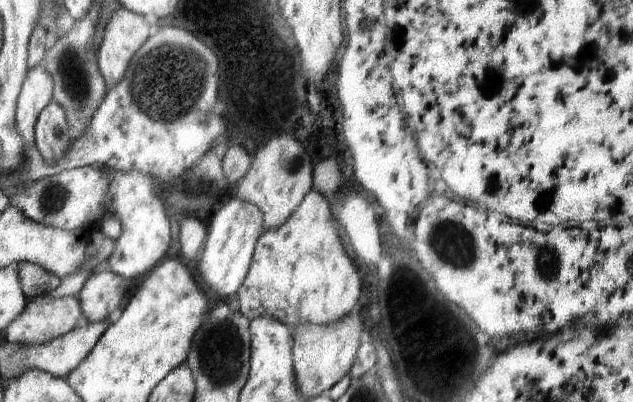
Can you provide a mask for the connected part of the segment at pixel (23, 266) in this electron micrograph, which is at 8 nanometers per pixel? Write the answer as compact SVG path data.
M24 262L17 264L20 285L28 300L53 292L60 285L61 279L38 264Z

